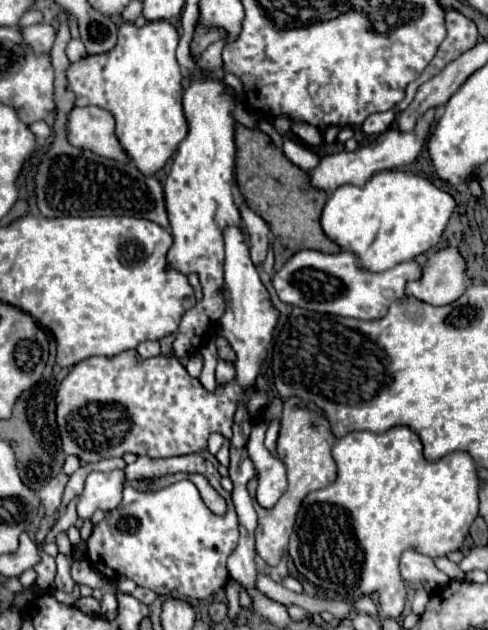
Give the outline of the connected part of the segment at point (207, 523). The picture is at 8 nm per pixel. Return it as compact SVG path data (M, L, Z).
M198 453L150 459L138 457L136 463L126 465L128 479L144 479L144 475L174 475L174 473L200 473L206 475L212 487L226 499L226 513L214 515L202 501L196 485L188 479L180 479L158 491L124 489L122 503L108 511L106 517L94 525L92 535L86 541L88 559L92 567L104 577L126 575L136 585L152 589L156 595L170 595L174 589L188 599L208 599L228 583L226 559L234 551L238 541L238 521L232 505L232 497L220 485L220 473L210 461Z

